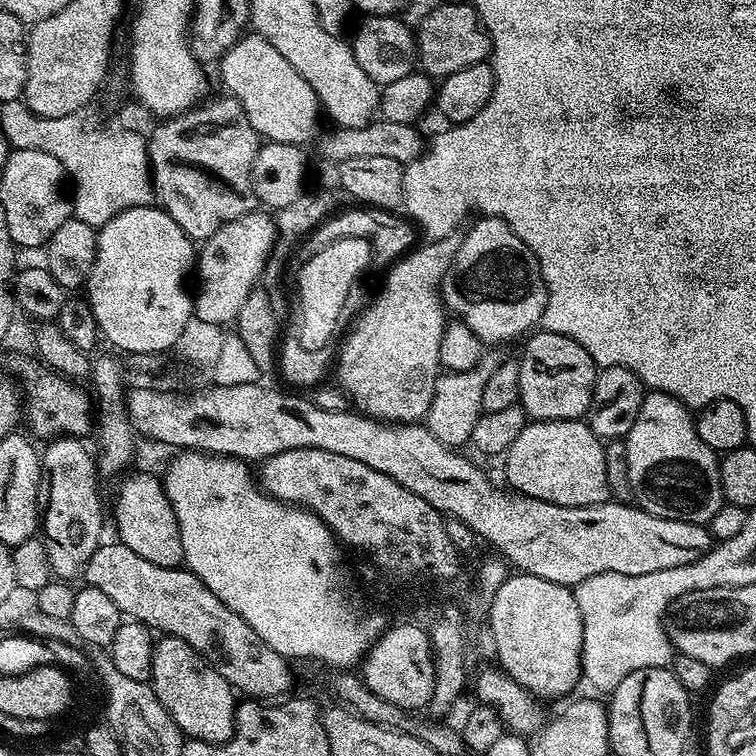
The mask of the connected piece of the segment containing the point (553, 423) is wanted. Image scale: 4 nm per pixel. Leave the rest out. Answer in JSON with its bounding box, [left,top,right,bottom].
[507,419,609,508]

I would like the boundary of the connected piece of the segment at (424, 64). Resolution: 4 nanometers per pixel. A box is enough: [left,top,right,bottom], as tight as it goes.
[415,3,492,78]

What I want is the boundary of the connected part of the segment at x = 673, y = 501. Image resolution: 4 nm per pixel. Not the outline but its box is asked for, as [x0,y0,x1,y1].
[624,391,724,525]

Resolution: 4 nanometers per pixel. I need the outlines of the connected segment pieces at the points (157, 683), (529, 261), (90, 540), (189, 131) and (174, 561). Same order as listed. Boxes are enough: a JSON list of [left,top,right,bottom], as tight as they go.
[[152,635,237,744],[442,216,548,345],[38,436,106,582],[147,94,262,242],[110,470,184,567]]

